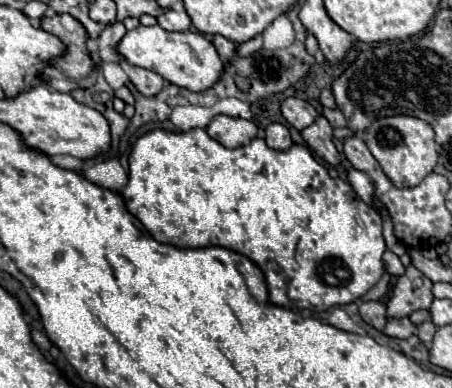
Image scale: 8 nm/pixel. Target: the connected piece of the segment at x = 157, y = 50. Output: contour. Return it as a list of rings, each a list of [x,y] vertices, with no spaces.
[[[140,25],[134,31],[128,31],[124,39],[118,45],[118,51],[122,57],[142,69],[158,73],[162,79],[176,87],[184,87],[188,91],[206,91],[216,81],[220,81],[226,63],[220,59],[216,47],[212,41],[208,41],[198,31],[186,31],[186,33],[168,33],[162,27],[144,27]]]

